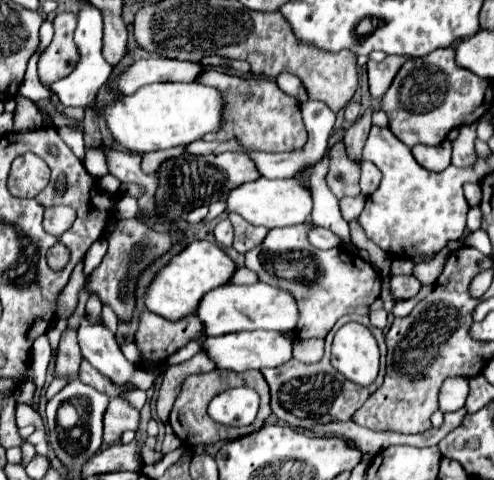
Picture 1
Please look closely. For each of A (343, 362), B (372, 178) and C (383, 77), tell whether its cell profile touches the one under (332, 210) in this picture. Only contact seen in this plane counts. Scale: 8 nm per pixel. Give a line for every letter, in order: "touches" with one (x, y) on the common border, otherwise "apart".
A: apart
B: apart
C: apart

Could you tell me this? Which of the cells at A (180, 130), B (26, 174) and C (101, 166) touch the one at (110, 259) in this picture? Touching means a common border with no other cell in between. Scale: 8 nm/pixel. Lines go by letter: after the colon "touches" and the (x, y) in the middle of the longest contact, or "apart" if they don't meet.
A: apart
B: apart
C: apart

